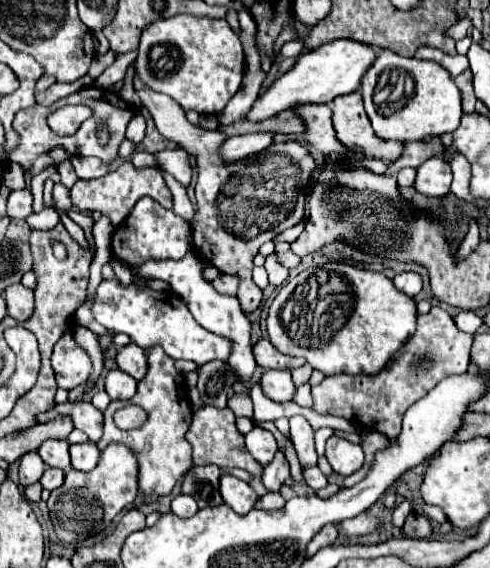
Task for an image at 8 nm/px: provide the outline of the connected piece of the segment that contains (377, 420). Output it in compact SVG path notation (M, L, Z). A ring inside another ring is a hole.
M433 306L429 314L419 314L417 332L403 344L397 358L391 360L379 374L335 374L327 376L319 386L313 386L313 410L317 410L319 414L343 416L351 422L375 428L389 440L395 440L401 432L401 418L411 404L423 398L445 376L467 372L471 344L473 334L461 332L443 308Z

